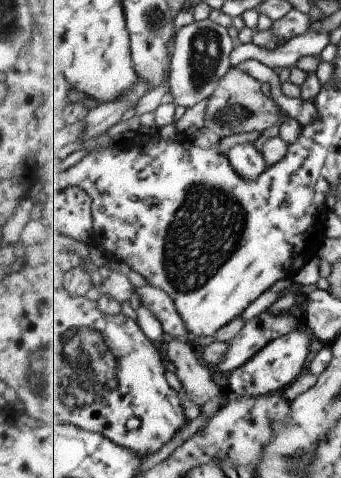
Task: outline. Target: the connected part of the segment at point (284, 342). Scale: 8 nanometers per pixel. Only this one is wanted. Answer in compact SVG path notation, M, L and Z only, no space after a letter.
M295 330L291 334L280 336L277 340L270 342L262 348L249 362L233 370L228 379L226 390L240 397L256 397L269 395L278 391L283 392L295 379L298 379L307 369L309 361L313 356L311 342L315 338L311 331Z

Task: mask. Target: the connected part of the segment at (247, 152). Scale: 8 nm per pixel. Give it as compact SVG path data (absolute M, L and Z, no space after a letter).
M252 143L235 145L227 155L231 166L245 180L257 182L267 170L268 164L264 154L259 152Z

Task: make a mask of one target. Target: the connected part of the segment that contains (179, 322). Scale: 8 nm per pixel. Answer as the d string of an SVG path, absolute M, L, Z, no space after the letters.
M147 283L144 286L134 288L134 291L139 296L141 304L147 306L159 318L161 326L163 326L163 330L167 334L173 337L180 336L190 344L197 340L197 344L205 347L211 346L215 342L213 338L195 338L187 330L187 326L185 326L179 310L175 306L175 301L165 290Z

